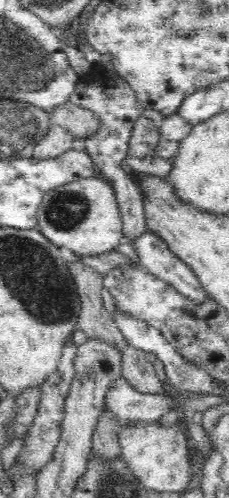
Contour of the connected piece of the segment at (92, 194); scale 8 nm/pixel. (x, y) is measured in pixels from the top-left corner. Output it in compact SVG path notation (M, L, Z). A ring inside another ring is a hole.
M99 178L81 179L49 190L38 207L39 233L66 255L93 258L109 254L123 242L122 219L113 188Z

